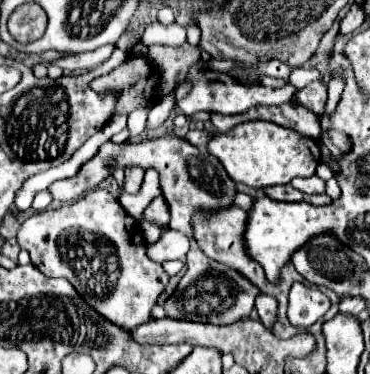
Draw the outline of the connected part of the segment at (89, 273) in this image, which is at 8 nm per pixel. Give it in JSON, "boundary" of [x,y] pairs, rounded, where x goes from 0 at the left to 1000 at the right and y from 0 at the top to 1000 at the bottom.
{"boundary":[[[289,505],[235,511],[192,548],[127,559],[62,586],[46,618],[46,650],[57,666],[78,671],[84,703],[116,735],[176,741],[181,751],[192,751],[192,762],[203,762],[203,778],[235,805],[235,816],[246,816],[268,842],[289,848],[289,858],[322,869],[327,880],[359,880],[381,864],[397,864],[408,853],[408,821],[457,751],[457,735],[441,725],[441,714],[392,682],[392,644],[376,596],[338,570],[338,559]]]}

